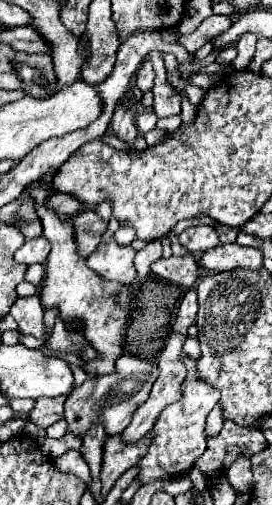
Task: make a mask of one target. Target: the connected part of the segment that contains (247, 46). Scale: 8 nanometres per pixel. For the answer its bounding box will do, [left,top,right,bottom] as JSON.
[232,33,256,69]

